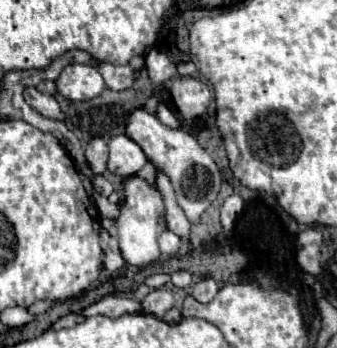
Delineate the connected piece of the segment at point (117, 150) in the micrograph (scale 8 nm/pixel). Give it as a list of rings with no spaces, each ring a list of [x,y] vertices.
[[[115,135],[109,141],[107,169],[113,175],[119,175],[119,177],[135,175],[145,163],[147,163],[147,157],[145,157],[143,149],[127,135]]]

